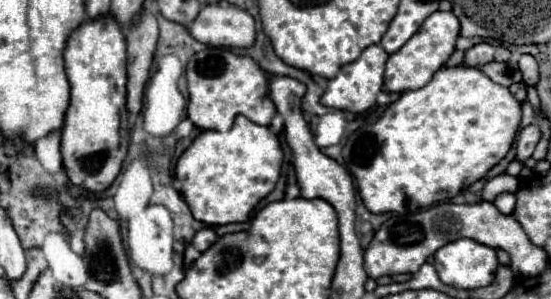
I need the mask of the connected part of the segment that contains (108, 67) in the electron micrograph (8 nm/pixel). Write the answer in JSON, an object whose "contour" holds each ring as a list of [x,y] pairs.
{"contour":[[[101,17],[83,23],[79,29],[75,29],[67,41],[65,49],[65,71],[71,85],[71,105],[65,113],[65,125],[61,129],[61,155],[63,155],[63,169],[69,177],[69,181],[75,187],[83,187],[93,193],[103,193],[111,187],[115,177],[121,171],[123,157],[117,159],[119,151],[119,129],[121,129],[121,107],[125,105],[125,37],[123,29],[117,25],[113,17]]]}

